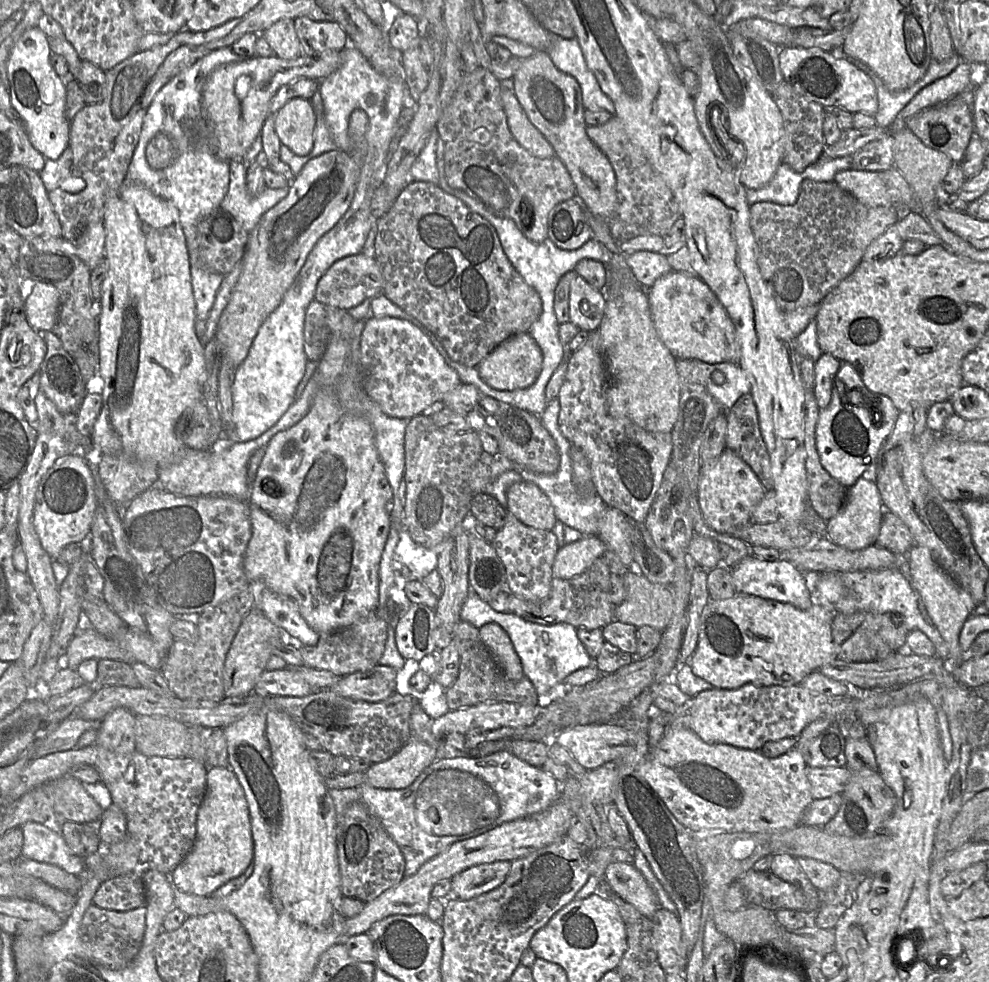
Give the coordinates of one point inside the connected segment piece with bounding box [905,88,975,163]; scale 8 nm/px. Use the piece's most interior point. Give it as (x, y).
(948, 126)

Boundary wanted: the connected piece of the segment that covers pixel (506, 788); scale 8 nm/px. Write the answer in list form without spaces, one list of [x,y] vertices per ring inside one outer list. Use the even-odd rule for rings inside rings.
[[[499,751],[493,754],[480,757],[460,756],[456,758],[437,759],[427,768],[425,768],[410,786],[404,789],[399,790],[381,789],[372,787],[367,784],[363,784],[360,786],[356,786],[354,788],[329,789],[329,792],[332,793],[331,798],[334,802],[337,813],[337,827],[342,822],[344,812],[350,803],[359,802],[363,804],[368,809],[368,811],[381,822],[386,832],[398,845],[405,861],[404,875],[405,877],[408,877],[414,875],[425,862],[437,856],[438,854],[444,852],[455,842],[478,836],[504,823],[525,818],[532,814],[547,809],[548,807],[550,807],[551,805],[553,805],[555,802],[558,801],[559,784],[560,783],[558,783],[558,781],[553,776],[544,772],[541,768],[537,768],[535,766],[527,764],[526,762],[522,761],[521,759],[517,758],[516,756],[507,751]]]

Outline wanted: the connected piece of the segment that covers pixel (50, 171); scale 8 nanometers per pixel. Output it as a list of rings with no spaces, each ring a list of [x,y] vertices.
[[[69,146],[57,160],[46,159],[39,176],[47,192],[60,188],[69,193],[78,193],[86,186],[81,172],[73,165],[73,152]]]

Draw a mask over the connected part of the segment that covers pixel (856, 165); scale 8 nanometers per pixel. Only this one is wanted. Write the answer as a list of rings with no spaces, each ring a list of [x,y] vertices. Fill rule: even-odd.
[[[891,135],[869,142],[852,157],[851,169],[884,171],[894,167],[893,139]]]

